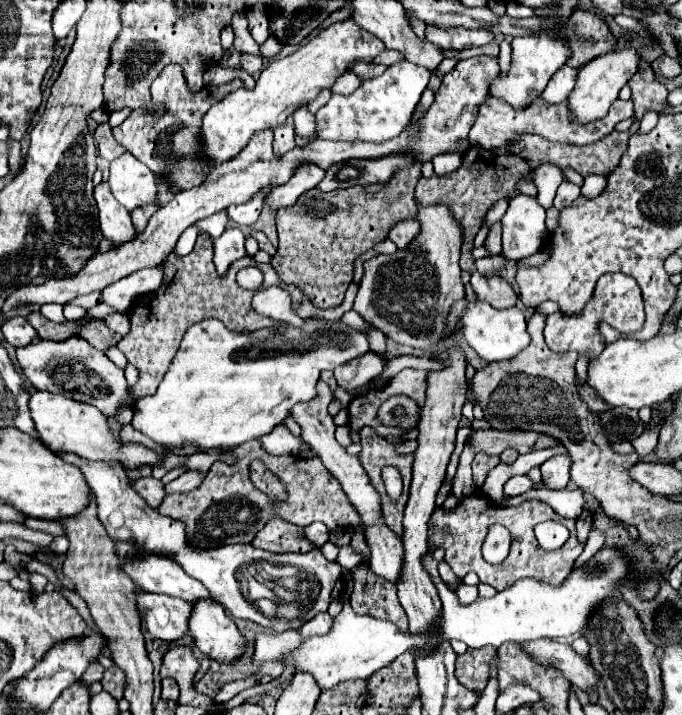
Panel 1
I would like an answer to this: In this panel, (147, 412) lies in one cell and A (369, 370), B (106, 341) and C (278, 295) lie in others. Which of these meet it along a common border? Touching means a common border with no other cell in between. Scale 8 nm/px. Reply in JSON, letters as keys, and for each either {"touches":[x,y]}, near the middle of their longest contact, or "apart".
{"A":{"touches":[353,358]},"B":"apart","C":{"touches":[297,327]}}

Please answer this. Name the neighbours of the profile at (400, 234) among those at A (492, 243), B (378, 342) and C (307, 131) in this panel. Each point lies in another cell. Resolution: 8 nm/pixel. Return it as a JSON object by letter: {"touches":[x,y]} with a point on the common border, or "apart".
{"A":"apart","B":"apart","C":"apart"}

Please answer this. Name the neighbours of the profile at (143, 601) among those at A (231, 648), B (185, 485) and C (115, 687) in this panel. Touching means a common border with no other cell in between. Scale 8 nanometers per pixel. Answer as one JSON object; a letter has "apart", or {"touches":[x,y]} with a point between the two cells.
{"A":{"touches":[189,618]},"B":"apart","C":"apart"}

